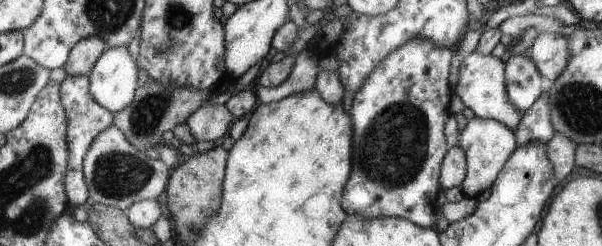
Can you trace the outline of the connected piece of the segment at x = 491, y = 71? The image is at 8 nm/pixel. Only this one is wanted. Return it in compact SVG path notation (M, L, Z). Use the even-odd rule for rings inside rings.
M476 51L467 53L460 61L459 76L453 93L460 97L464 107L468 107L477 118L499 121L514 132L520 125L520 119L524 117L524 113L516 111L508 101L506 85L504 85L504 72L505 62L502 62L500 58L480 55Z

